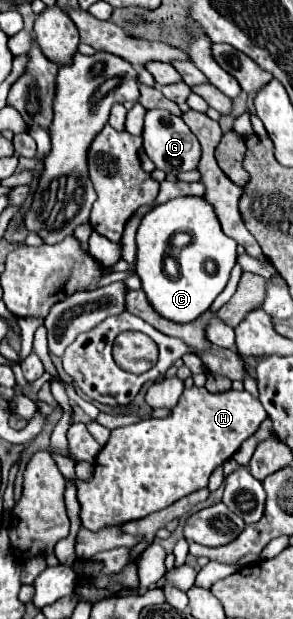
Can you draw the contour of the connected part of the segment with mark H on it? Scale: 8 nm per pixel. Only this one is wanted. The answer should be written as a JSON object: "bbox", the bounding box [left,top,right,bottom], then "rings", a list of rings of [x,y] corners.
{"bbox":[53,387,267,531],"rings":[[[205,387],[185,389],[171,415],[165,419],[141,419],[139,423],[111,431],[107,445],[99,451],[93,479],[83,483],[75,477],[73,461],[53,453],[65,479],[77,481],[81,523],[97,531],[105,525],[121,525],[161,511],[177,499],[207,485],[213,469],[241,447],[267,417],[261,401],[247,391],[209,393]]]}

